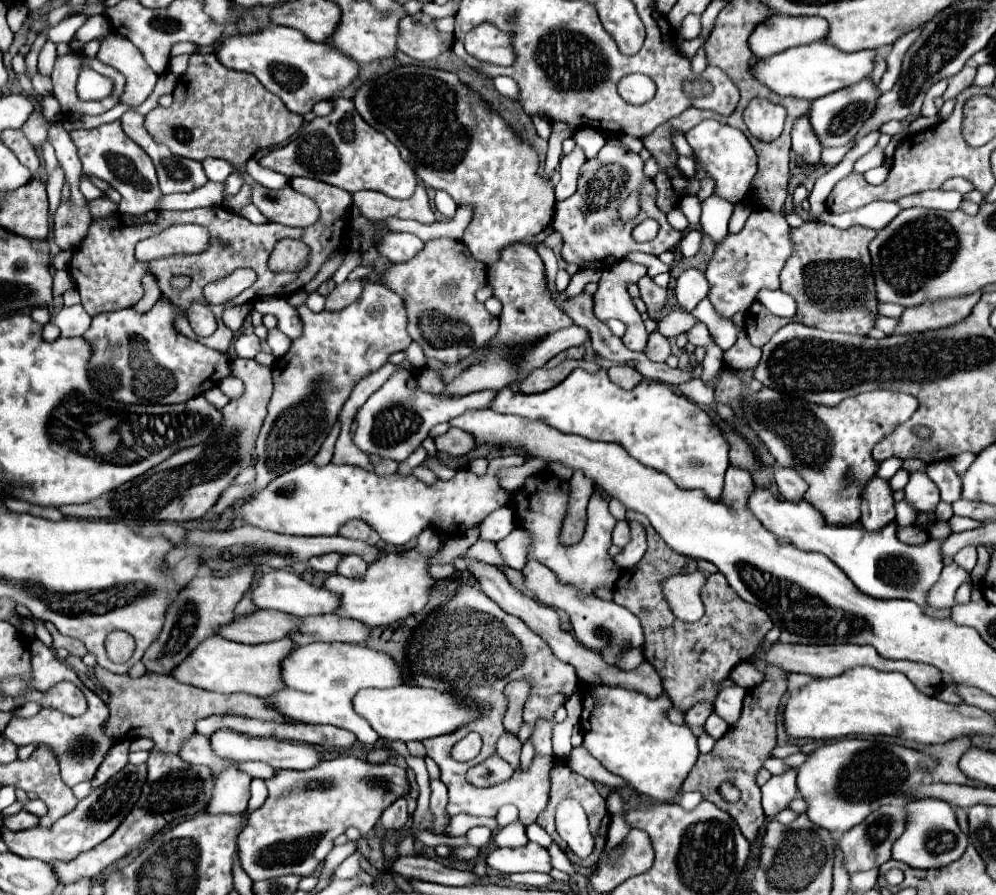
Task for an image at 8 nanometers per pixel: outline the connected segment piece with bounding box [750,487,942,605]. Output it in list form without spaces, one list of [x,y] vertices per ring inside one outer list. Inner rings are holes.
[[[756,487],[752,493],[750,509],[770,533],[788,539],[800,551],[824,553],[850,577],[850,581],[862,593],[876,599],[910,599],[918,605],[924,605],[926,593],[942,569],[942,541],[930,539],[918,547],[904,545],[898,541],[895,521],[888,523],[886,529],[878,529],[876,535],[858,525],[828,525],[822,513],[808,501],[780,501],[762,487]]]

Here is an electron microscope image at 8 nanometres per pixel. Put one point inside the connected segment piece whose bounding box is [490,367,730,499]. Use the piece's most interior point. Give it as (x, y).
(661, 428)

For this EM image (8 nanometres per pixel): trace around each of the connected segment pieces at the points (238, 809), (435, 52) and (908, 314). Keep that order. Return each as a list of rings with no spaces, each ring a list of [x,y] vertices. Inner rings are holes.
[[[228,767],[216,777],[212,801],[208,801],[208,813],[242,813],[248,807],[252,777],[236,767]]]
[[[418,11],[414,15],[406,15],[400,21],[400,37],[398,49],[418,61],[430,61],[448,51],[448,47],[438,37],[436,19]]]
[[[980,291],[968,297],[942,299],[904,309],[904,313],[900,315],[900,325],[894,329],[894,333],[922,333],[930,329],[950,327],[966,319],[978,301],[980,301]]]

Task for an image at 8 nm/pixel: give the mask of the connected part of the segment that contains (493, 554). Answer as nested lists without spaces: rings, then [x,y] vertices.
[[[478,539],[462,556],[491,565],[505,566],[504,560],[500,557],[500,553],[497,550],[496,543],[481,539]]]

